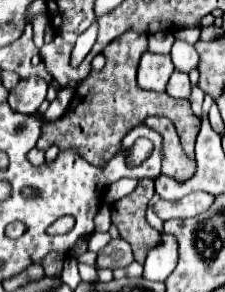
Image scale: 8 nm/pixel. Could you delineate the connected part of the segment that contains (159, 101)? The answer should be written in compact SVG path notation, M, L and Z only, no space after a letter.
M131 29L121 37L117 37L115 41L111 41L103 49L103 55L107 59L105 67L101 71L93 71L75 89L75 97L69 105L69 111L61 119L43 123L37 147L49 149L51 145L59 145L59 149L77 149L79 155L87 159L91 165L103 167L107 161L111 161L115 153L119 153L121 141L129 129L141 125L149 115L161 115L173 121L181 137L183 151L187 153L187 157L193 159L193 147L201 127L201 119L193 115L187 99L175 99L169 97L167 93L139 89L135 75L137 75L139 57L145 51L147 51L147 35L135 33Z

